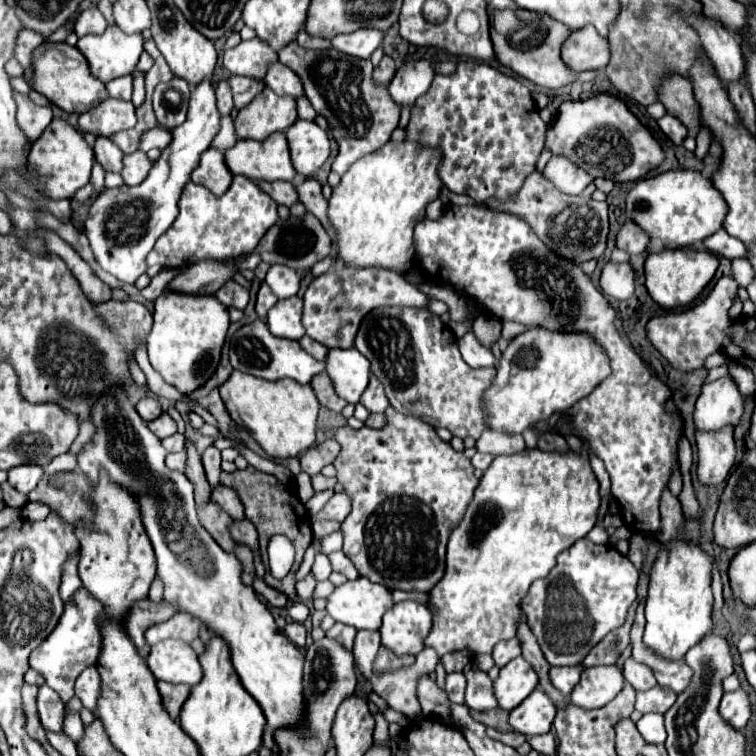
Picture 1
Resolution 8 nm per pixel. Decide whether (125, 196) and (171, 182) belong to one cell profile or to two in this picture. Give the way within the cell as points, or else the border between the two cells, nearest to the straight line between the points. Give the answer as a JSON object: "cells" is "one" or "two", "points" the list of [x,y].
{"cells":"one","points":[[150,183],[162,191]]}

